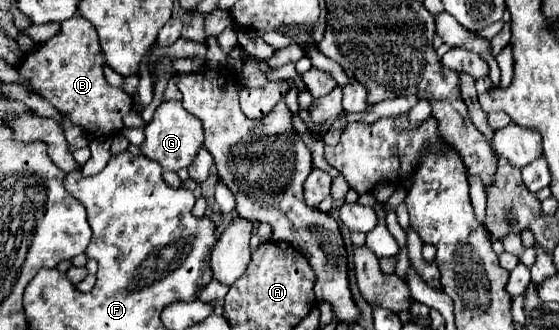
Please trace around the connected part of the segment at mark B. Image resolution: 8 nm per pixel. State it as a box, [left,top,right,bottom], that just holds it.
[18,17,133,139]

